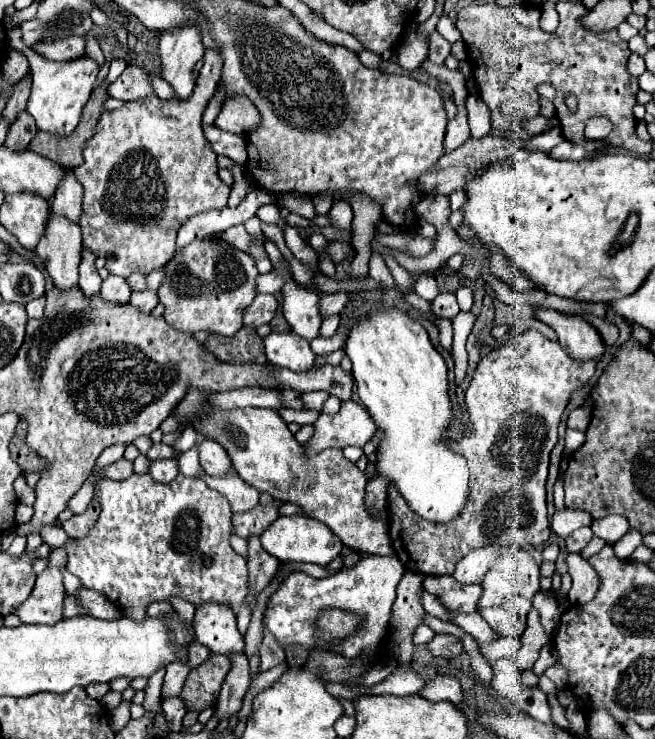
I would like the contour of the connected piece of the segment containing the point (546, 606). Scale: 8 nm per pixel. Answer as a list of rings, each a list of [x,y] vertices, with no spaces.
[[[539,592],[533,598],[533,608],[539,612],[541,616],[541,624],[545,628],[545,634],[549,638],[553,638],[555,630],[557,630],[557,620],[559,620],[559,610],[557,610],[557,600],[545,596],[545,592]]]

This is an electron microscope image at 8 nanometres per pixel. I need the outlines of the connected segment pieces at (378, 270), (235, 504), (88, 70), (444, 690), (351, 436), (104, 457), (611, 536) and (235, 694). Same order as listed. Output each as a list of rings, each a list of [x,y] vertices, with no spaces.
[[[373,254],[369,260],[369,276],[375,280],[381,280],[385,288],[395,288],[395,280],[393,280],[387,264],[383,262],[383,258],[379,254]]]
[[[229,470],[225,476],[208,476],[203,474],[201,477],[213,490],[221,492],[233,512],[245,512],[245,510],[251,510],[259,504],[259,492],[255,488],[251,488],[249,484],[245,484],[235,470]]]
[[[9,30],[7,36],[9,36],[9,46],[15,50],[21,50],[31,64],[33,86],[31,86],[31,96],[27,102],[27,112],[35,118],[37,128],[45,132],[53,132],[53,134],[71,134],[81,120],[81,112],[91,96],[91,90],[95,86],[101,66],[89,56],[81,56],[67,62],[51,62],[39,54],[31,54],[29,46],[25,46],[23,42],[17,42],[15,30]]]
[[[437,672],[431,676],[425,686],[419,690],[419,696],[427,698],[429,702],[451,702],[461,708],[463,694],[461,694],[461,684],[453,674],[441,674]]]
[[[343,402],[341,410],[333,416],[321,414],[315,424],[315,432],[307,444],[303,444],[307,456],[315,456],[327,448],[343,448],[343,446],[365,446],[375,434],[377,426],[369,412],[355,404]]]
[[[117,444],[117,446],[111,446],[111,448],[103,450],[103,454],[97,458],[97,464],[95,464],[95,468],[93,468],[93,476],[97,476],[97,480],[101,480],[101,478],[103,478],[101,472],[103,472],[107,466],[111,466],[113,462],[121,460],[121,458],[123,458],[123,452],[125,452],[125,446],[123,446],[123,444]]]
[[[623,516],[599,518],[599,520],[593,520],[591,530],[595,536],[603,538],[607,544],[613,544],[615,540],[619,540],[629,530],[629,522]]]
[[[229,654],[229,660],[231,660],[231,670],[223,682],[223,690],[221,690],[221,696],[215,706],[215,716],[219,716],[219,718],[229,718],[241,710],[243,696],[251,684],[247,656]]]

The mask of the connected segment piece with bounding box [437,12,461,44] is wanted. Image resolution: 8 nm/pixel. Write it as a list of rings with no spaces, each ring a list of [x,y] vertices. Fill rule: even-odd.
[[[445,12],[439,16],[439,22],[437,22],[437,32],[439,32],[445,40],[449,40],[451,44],[461,40],[461,32],[457,30],[457,26],[451,22],[451,18],[449,18]]]

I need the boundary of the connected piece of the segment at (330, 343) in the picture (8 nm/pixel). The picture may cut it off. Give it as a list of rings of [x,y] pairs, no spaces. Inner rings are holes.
[[[337,330],[333,338],[315,338],[315,354],[329,354],[333,350],[343,348],[345,344],[345,334],[343,330]]]

